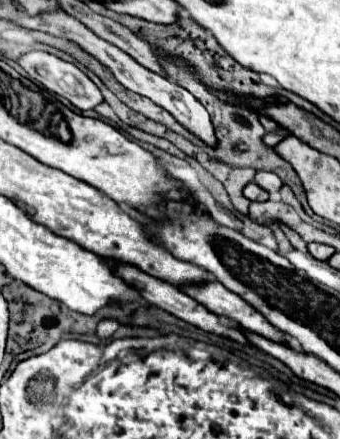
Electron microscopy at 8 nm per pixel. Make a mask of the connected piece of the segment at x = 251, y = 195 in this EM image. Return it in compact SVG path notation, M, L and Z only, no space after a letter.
M251 182L251 184L243 190L243 194L245 194L249 200L269 200L269 194L267 194L263 188L259 188L255 182Z

